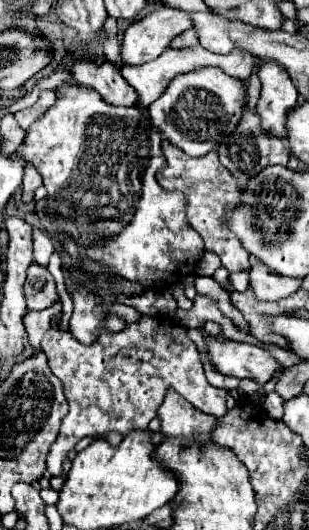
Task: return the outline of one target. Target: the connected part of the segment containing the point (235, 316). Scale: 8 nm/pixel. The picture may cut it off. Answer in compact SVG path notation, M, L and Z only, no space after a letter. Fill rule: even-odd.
M196 276L194 285L199 294L215 300L221 312L231 319L239 330L249 332L241 312L231 304L230 295L212 277Z

